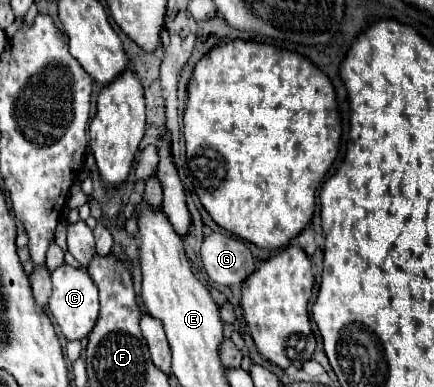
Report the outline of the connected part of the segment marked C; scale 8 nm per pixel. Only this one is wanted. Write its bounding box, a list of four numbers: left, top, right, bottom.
[49,264,99,340]

